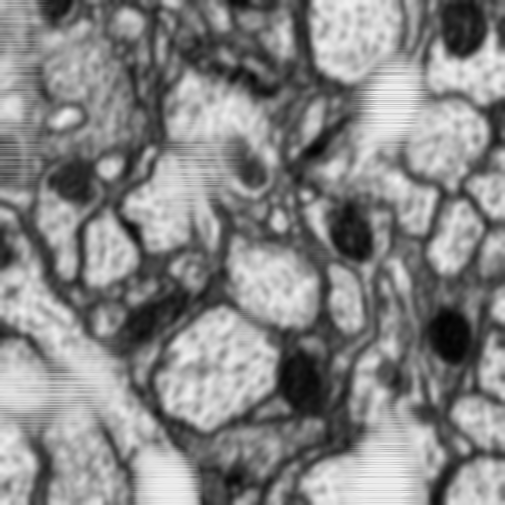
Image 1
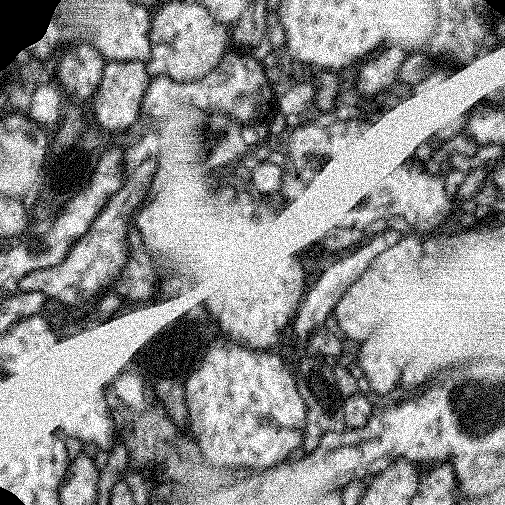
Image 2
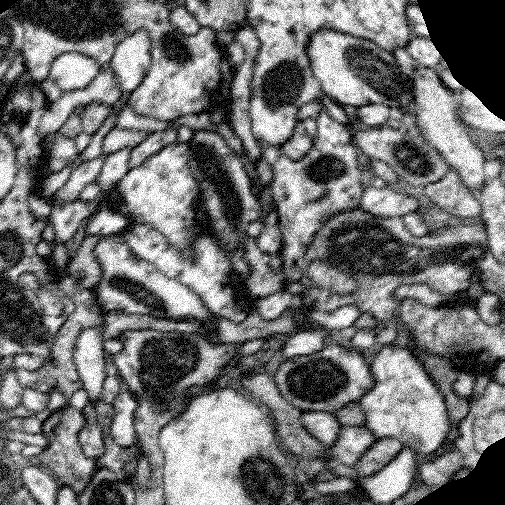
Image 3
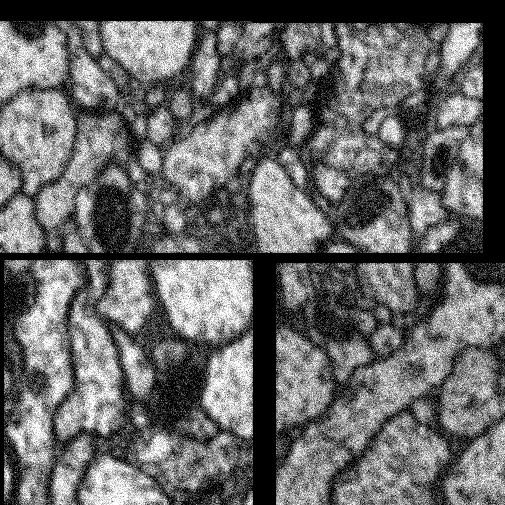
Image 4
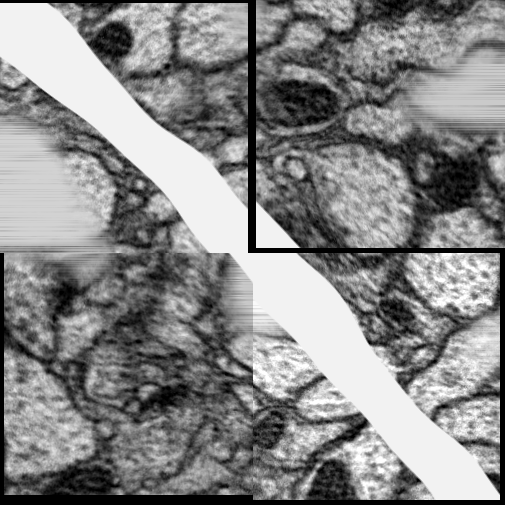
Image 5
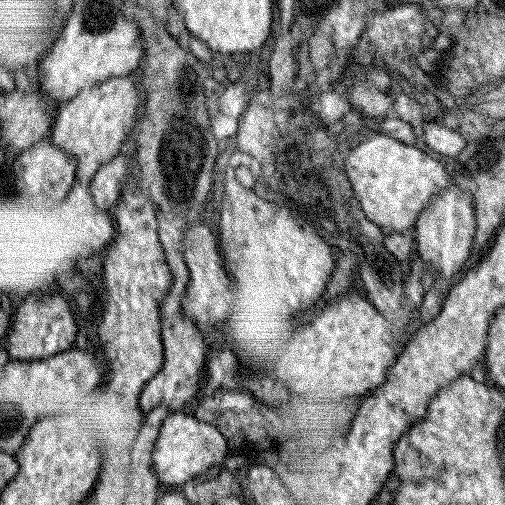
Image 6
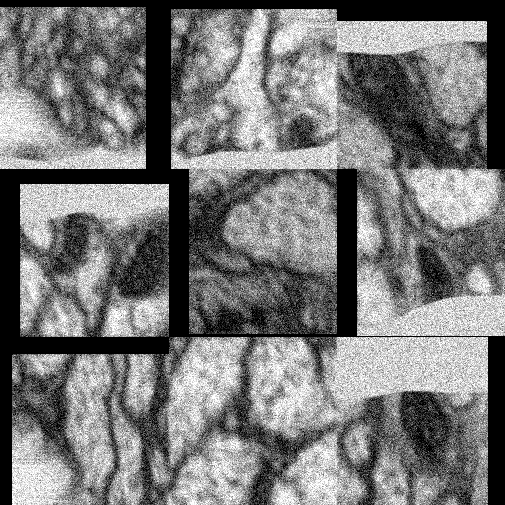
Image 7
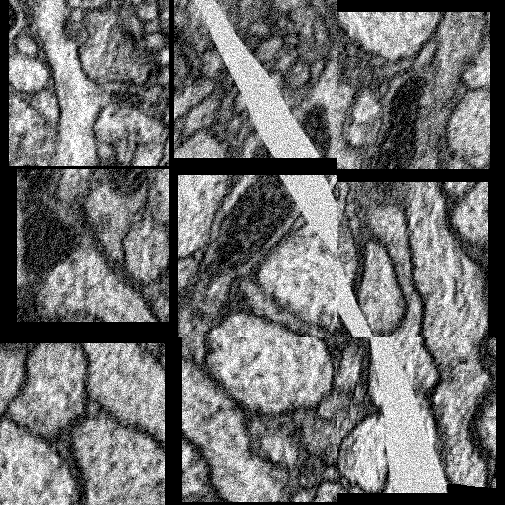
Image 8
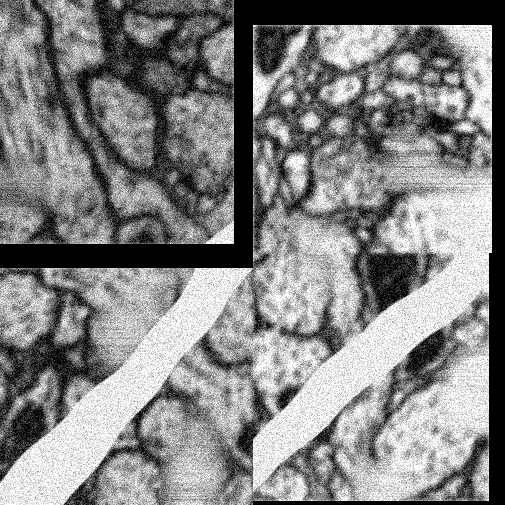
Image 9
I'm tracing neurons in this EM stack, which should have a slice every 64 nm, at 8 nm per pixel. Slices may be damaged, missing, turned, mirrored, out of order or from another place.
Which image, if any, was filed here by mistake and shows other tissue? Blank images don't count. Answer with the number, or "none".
3

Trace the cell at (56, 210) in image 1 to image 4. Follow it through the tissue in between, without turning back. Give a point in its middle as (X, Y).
(365, 218)

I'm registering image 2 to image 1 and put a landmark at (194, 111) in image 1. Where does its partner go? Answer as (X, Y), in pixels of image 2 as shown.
(420, 200)

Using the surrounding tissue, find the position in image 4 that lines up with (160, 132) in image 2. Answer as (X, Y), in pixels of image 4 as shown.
(75, 233)

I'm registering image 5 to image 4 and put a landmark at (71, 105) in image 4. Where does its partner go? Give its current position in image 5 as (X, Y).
(186, 69)

